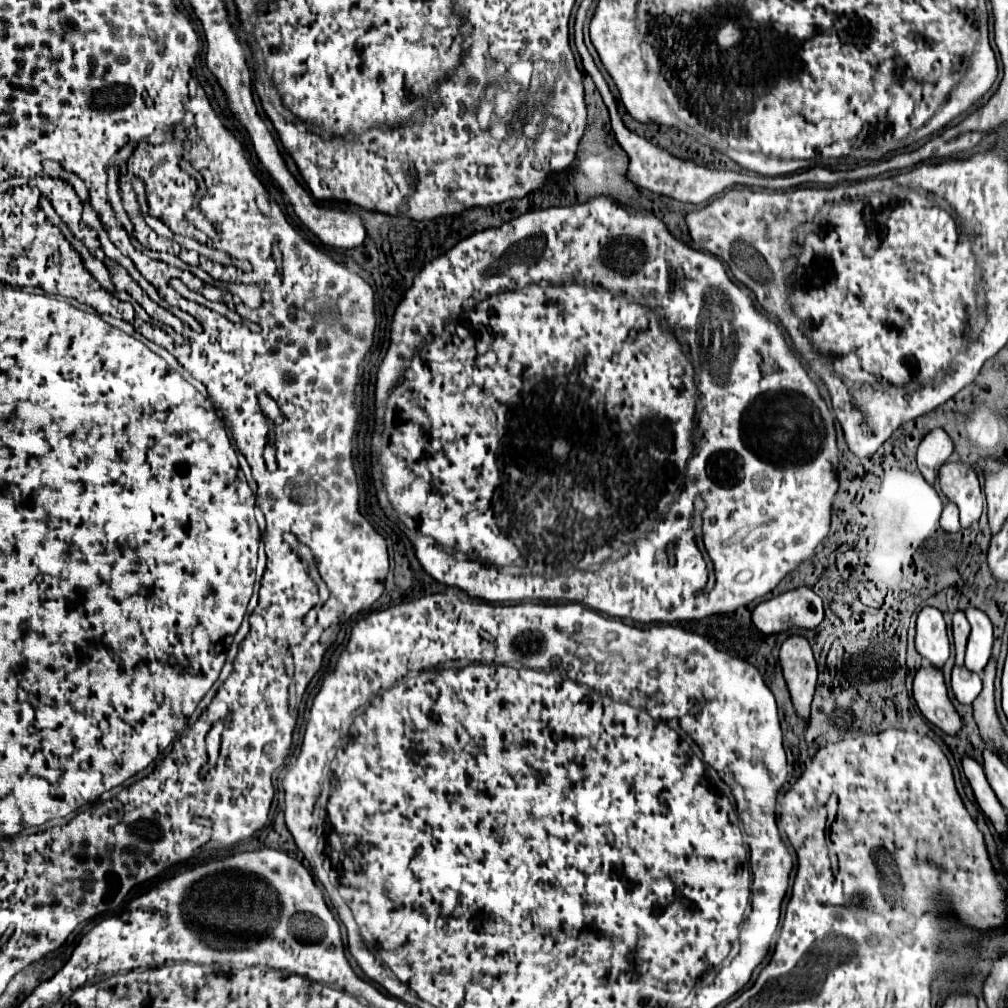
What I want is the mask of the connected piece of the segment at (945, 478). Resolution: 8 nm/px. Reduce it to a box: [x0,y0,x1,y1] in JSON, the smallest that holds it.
[939,462,985,528]

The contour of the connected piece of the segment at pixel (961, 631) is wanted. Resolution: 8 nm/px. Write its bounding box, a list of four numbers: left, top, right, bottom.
[953,612,969,666]

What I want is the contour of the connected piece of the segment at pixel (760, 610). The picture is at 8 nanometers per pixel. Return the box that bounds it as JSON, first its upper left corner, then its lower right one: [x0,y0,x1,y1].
[751,586,823,636]

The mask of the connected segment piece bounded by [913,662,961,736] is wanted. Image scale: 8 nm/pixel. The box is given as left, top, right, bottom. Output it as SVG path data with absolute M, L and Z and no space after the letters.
M925 662L915 676L913 696L917 700L921 714L931 724L941 728L949 736L957 736L961 732L961 718L947 696L941 670Z

